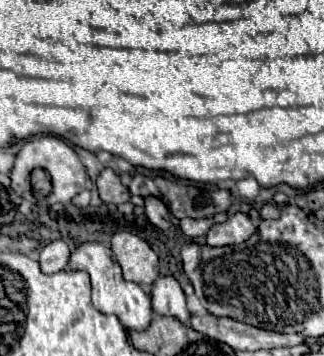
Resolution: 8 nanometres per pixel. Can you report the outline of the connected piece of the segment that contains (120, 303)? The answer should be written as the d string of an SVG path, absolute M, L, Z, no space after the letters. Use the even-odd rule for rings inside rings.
M85 242L73 250L69 258L71 270L85 270L91 276L93 306L103 314L115 314L127 330L147 330L151 324L151 296L139 284L127 282L121 276L121 268L109 246L101 242Z

